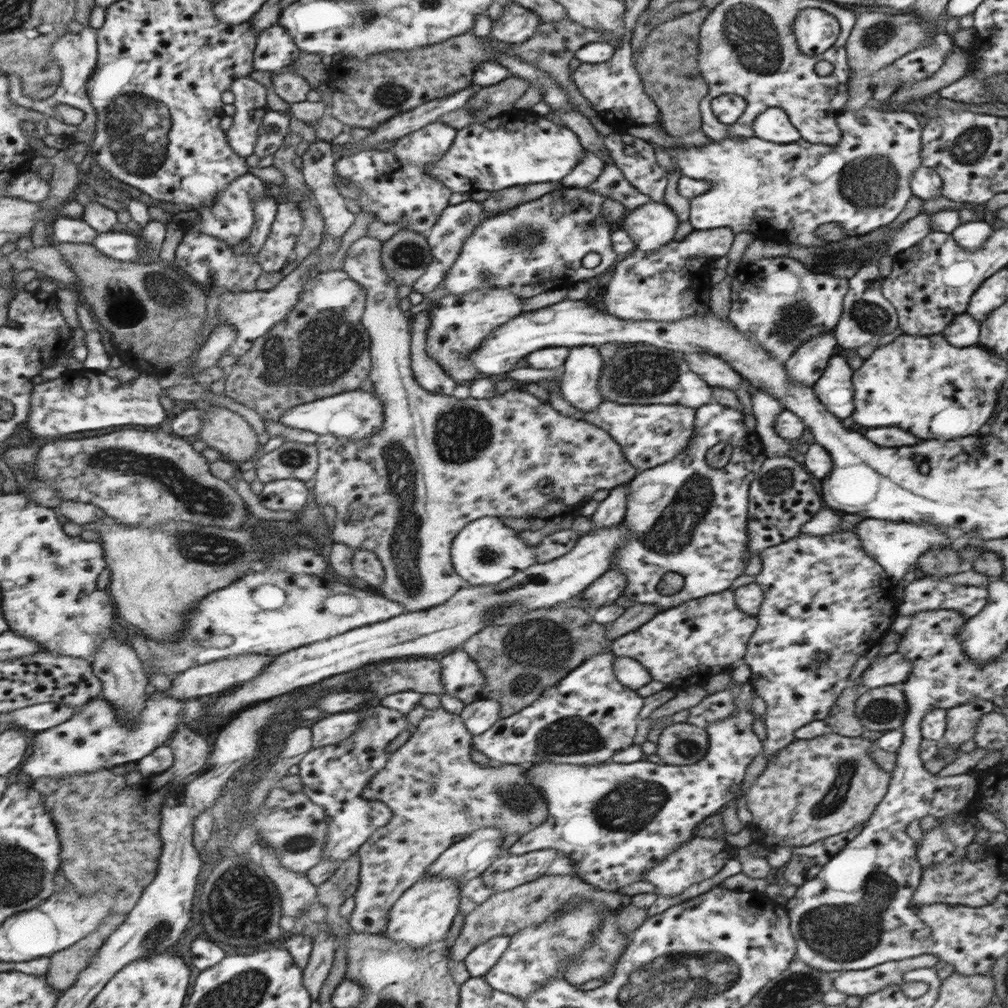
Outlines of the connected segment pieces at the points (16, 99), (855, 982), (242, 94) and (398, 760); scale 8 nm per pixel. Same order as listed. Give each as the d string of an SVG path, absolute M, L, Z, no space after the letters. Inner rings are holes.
M88 26L78 34L65 34L63 38L59 38L59 42L55 42L55 46L53 46L53 50L51 50L51 55L53 55L53 59L57 61L57 65L61 67L63 77L63 82L61 82L61 86L59 86L59 90L56 91L56 94L51 94L51 98L47 99L31 98L31 86L27 86L27 78L23 78L23 74L17 74L21 82L13 82L13 76L9 76L9 82L11 82L11 101L13 101L15 105L32 108L33 110L38 110L49 116L49 135L54 134L55 136L71 138L76 132L89 132L95 129L98 112L97 109L91 105L89 84L99 64L97 30ZM60 104L81 110L84 113L83 121L78 125L67 125L63 123L63 121L52 117L53 110Z
M933 953L920 954L913 958L882 962L870 969L840 971L841 974L833 979L833 989L847 997L863 997L891 984L900 986L903 983L903 974L907 974L907 971L931 968L938 961L938 956Z
M249 77L235 80L232 88L236 113L233 126L226 131L228 143L241 157L255 154L259 127L270 111L267 106L267 88Z
M441 707L425 709L423 718L415 726L415 732L390 754L387 766L363 789L363 798L387 803L394 810L394 816L388 825L375 831L360 849L360 887L354 894L355 907L349 917L350 926L358 933L381 934L386 929L391 909L399 897L423 877L427 866L433 864L437 856L451 844L453 836L463 838L480 828L492 826L502 834L521 837L546 820L548 804L543 794L533 789L525 778L529 764L478 765L470 757L472 742L473 735L466 730L459 715L448 713Z

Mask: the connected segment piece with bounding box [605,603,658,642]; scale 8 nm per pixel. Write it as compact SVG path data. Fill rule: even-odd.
M633 603L611 623L605 630L605 639L609 642L615 641L633 630L636 630L642 624L645 624L655 613L658 608L654 604Z

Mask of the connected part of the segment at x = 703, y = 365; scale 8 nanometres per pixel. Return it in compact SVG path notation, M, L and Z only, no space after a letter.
M682 353L688 368L704 379L711 387L735 391L741 376L737 374L724 360L707 353Z

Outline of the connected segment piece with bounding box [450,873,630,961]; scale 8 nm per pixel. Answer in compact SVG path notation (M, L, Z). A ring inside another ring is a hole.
M567 873L543 875L534 881L526 882L525 885L519 885L515 889L493 893L471 912L468 912L464 916L462 927L451 946L451 960L465 961L467 953L474 946L489 940L492 936L510 937L517 929L543 922L549 915L553 915L566 900L574 896L588 896L588 898L604 902L607 906L617 910L630 902L629 895L596 889L590 884L584 883L576 875Z

